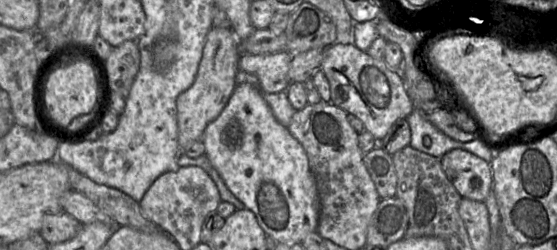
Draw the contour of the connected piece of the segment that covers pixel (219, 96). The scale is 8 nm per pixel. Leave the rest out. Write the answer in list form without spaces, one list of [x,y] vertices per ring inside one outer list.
[[[213,27],[209,30],[194,83],[176,99],[178,144],[180,152],[201,137],[207,125],[215,120],[226,106],[235,86],[240,57],[238,40],[231,28]]]

